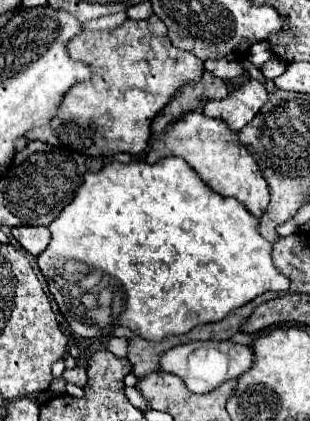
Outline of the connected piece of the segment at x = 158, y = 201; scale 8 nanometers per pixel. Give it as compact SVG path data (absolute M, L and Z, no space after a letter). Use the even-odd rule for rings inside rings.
M165 158L165 160L157 162L157 164L145 164L145 162L141 162L141 164L137 164L137 162L121 164L121 162L113 162L113 164L107 164L105 168L101 168L101 172L97 172L97 174L87 174L85 182L79 188L73 202L63 208L63 212L59 214L57 220L53 220L49 230L51 230L53 240L51 240L51 244L47 246L45 252L49 252L51 256L65 256L65 260L85 260L85 264L93 264L93 268L101 268L101 272L109 272L109 276L113 276L113 280L119 284L119 288L115 288L115 290L119 290L119 310L117 310L117 304L115 304L115 316L113 316L111 308L83 308L83 304L79 304L75 298L65 298L61 292L57 292L59 296L55 296L55 300L59 304L61 314L69 322L71 330L75 334L83 336L83 338L95 338L97 336L95 326L99 328L101 336L105 336L107 330L113 330L115 326L127 326L129 330L133 330L135 334L139 334L141 338L145 338L149 342L161 342L165 336L187 334L195 326L223 320L223 316L227 316L233 308L239 308L241 304L247 304L249 300L257 298L259 294L287 292L289 290L289 278L285 274L277 272L277 268L275 268L275 264L271 260L271 244L259 234L259 220L251 212L247 212L247 208L239 200L223 198L223 196L217 196L213 190L209 190L203 184L203 180L197 176L197 172L183 158ZM95 314L99 314L101 326L95 322L97 320Z

